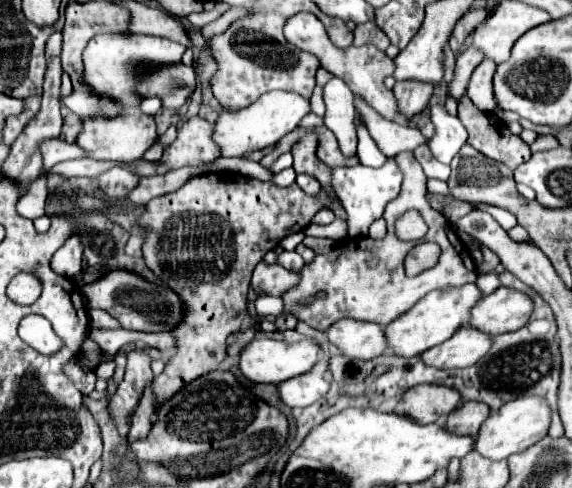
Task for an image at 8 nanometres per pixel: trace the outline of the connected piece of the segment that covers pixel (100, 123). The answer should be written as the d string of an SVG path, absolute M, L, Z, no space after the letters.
M103 33L89 41L89 45L83 51L83 83L91 87L91 91L99 97L111 99L121 105L121 113L117 117L85 117L81 119L81 131L75 139L75 145L79 145L89 159L95 161L113 161L119 163L123 169L135 173L129 165L143 157L143 153L155 143L157 139L157 125L151 115L145 115L139 107L143 97L137 93L137 85L141 79L145 79L147 73L177 65L181 63L181 57L187 47L171 43L161 37L145 37L145 63L141 65L137 61L137 51L133 51L133 33Z

